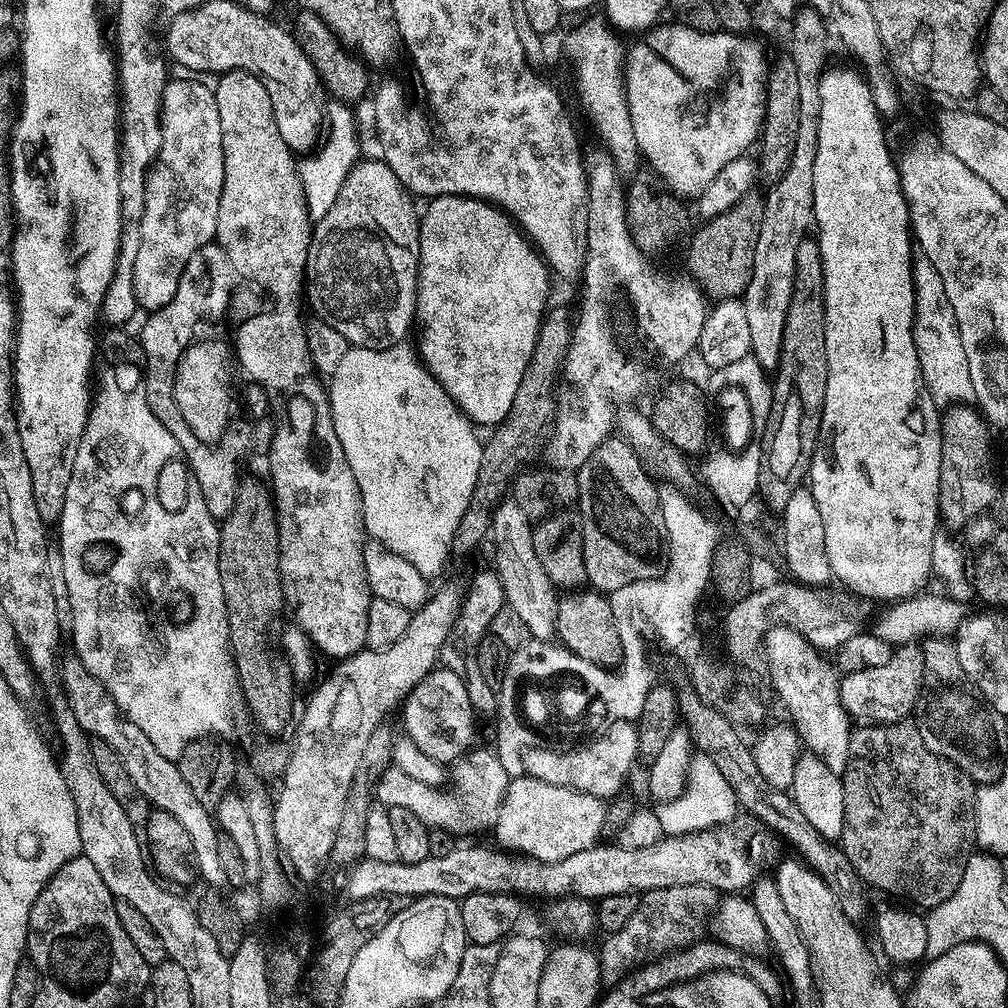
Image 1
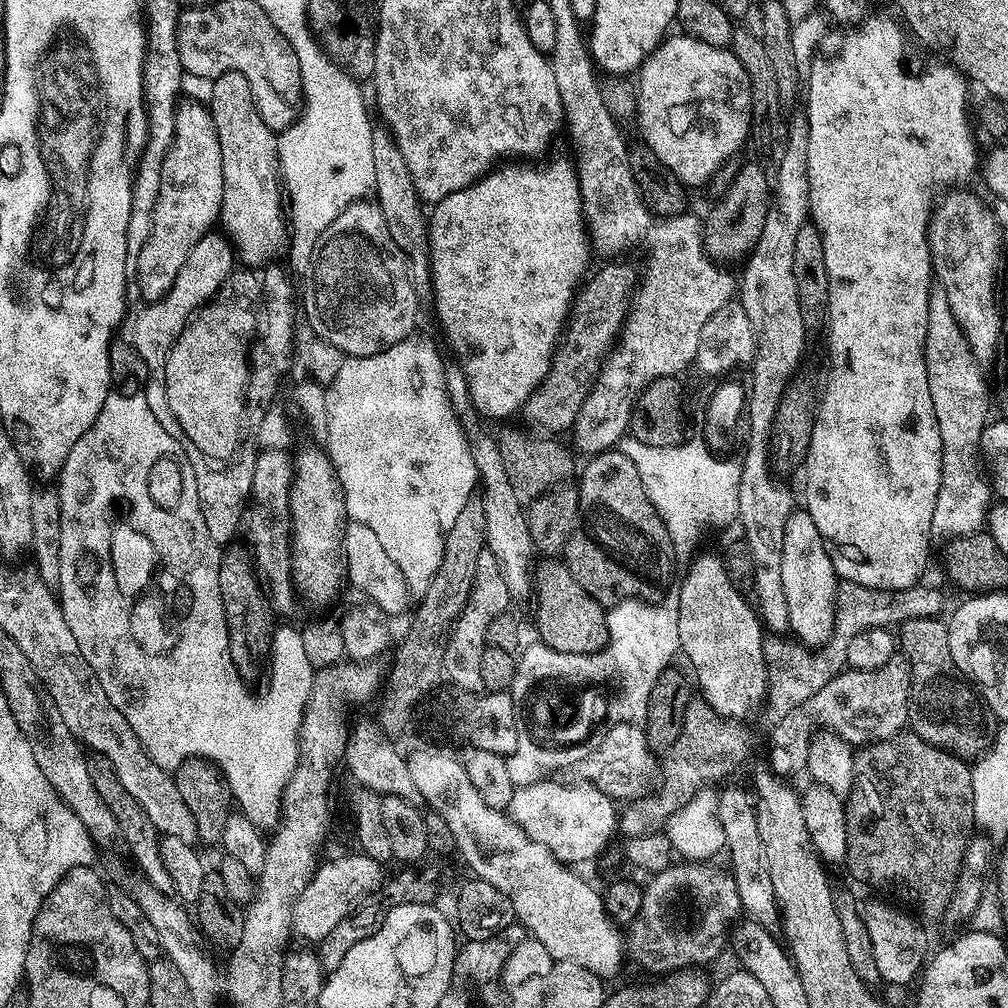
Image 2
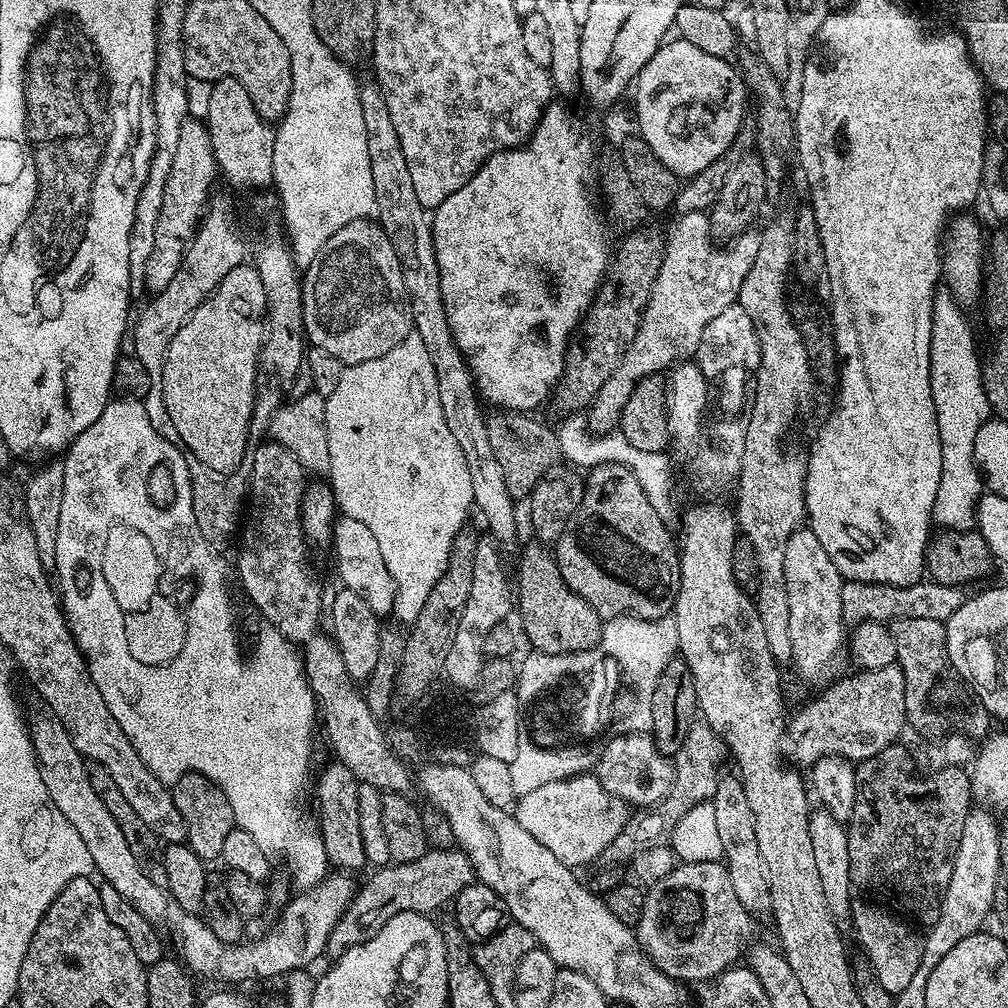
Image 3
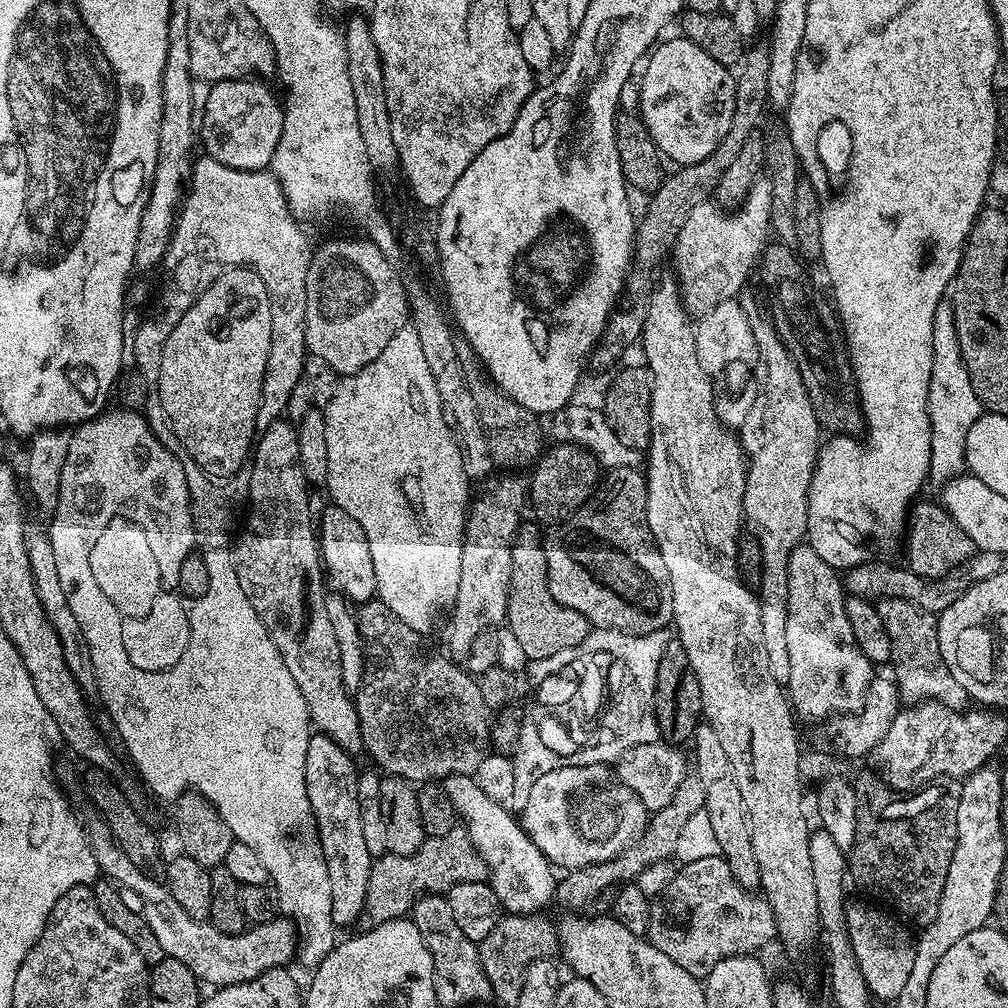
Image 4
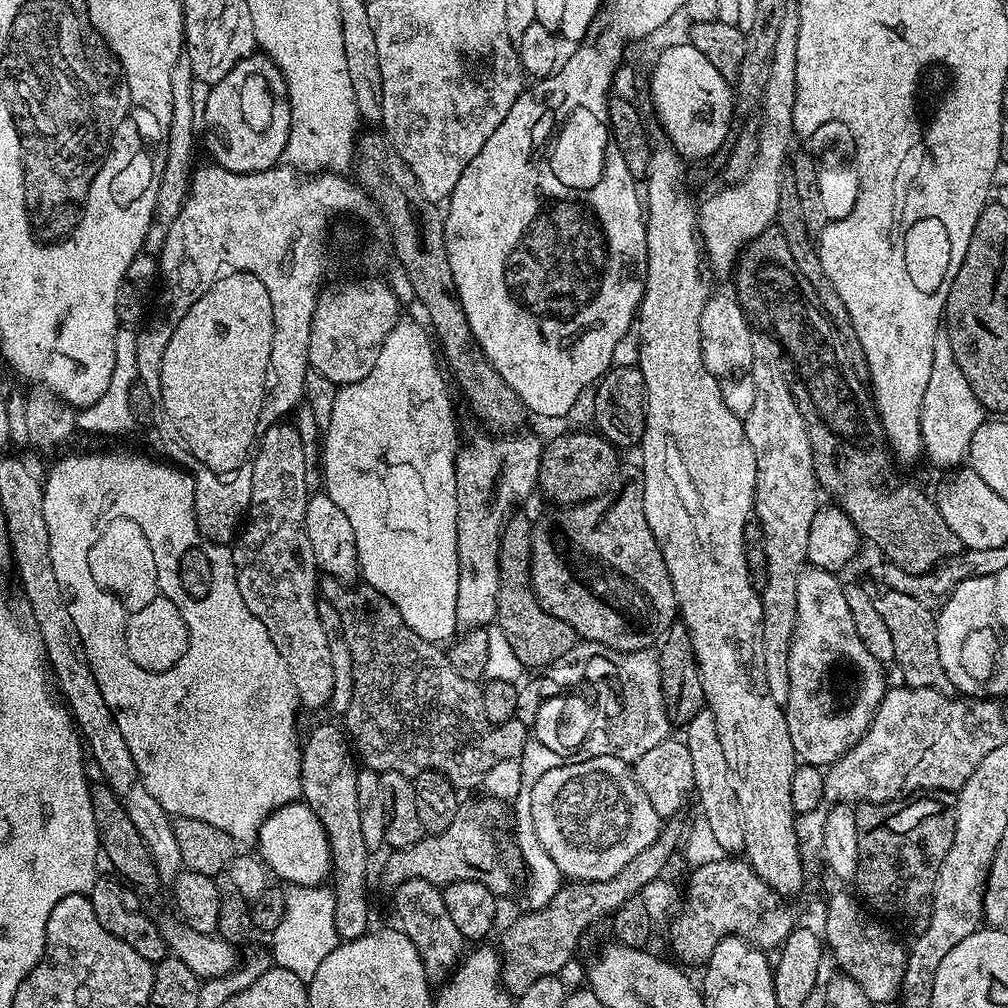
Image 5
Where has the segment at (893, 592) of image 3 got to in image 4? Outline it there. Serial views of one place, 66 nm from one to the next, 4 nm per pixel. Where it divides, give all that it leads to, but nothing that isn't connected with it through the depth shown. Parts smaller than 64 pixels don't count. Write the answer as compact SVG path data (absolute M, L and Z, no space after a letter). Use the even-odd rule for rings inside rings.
M977 551L969 560L962 562L962 566L946 573L945 576L939 576L937 580L928 580L924 576L914 574L906 566L895 568L892 564L869 562L847 569L843 573L842 583L848 596L863 596L864 599L873 602L886 596L902 598L906 602L914 602L914 606L922 606L922 610L939 614L946 610L946 606L954 606L954 602L958 602L958 598L962 598L962 594L966 594L970 586L986 582L986 578L994 578L994 574L1005 571L1004 562L1006 560L1003 555Z

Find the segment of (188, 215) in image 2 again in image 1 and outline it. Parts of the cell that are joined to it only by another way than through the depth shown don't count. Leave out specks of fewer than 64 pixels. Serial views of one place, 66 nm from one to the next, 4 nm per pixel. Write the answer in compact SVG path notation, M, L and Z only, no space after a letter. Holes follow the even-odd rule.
M176 78L169 79L168 86L162 96L162 106L160 107L160 122L162 128L162 146L160 147L160 153L156 155L156 163L152 166L152 171L148 173L148 185L146 186L146 210L142 216L142 222L140 223L140 245L138 246L138 259L134 261L134 298L136 299L137 309L143 310L145 313L151 314L156 312L162 306L166 306L166 302L170 302L174 298L174 294L178 290L178 282L182 278L182 270L186 270L186 262L190 258L190 254L194 254L198 250L202 250L202 246L213 243L216 239L216 227L218 226L218 202L222 198L222 182L224 181L224 155L222 154L222 122L218 119L218 102L216 101L215 91L211 87L208 88L204 84L199 84L199 79L188 78L192 80L176 80Z

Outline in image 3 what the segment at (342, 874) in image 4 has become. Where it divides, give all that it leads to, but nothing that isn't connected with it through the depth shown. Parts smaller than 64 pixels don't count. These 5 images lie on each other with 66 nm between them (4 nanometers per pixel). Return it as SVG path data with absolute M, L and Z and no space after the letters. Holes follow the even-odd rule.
M343 761L328 765L316 784L318 812L320 814L319 837L322 839L329 863L337 869L355 872L367 863L362 848L362 832L358 821L357 786L359 781Z

